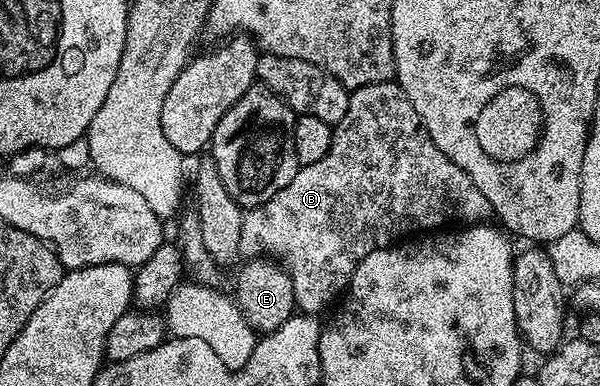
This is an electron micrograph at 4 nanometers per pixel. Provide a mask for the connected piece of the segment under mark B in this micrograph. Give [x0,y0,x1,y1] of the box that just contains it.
[240,79,490,315]

